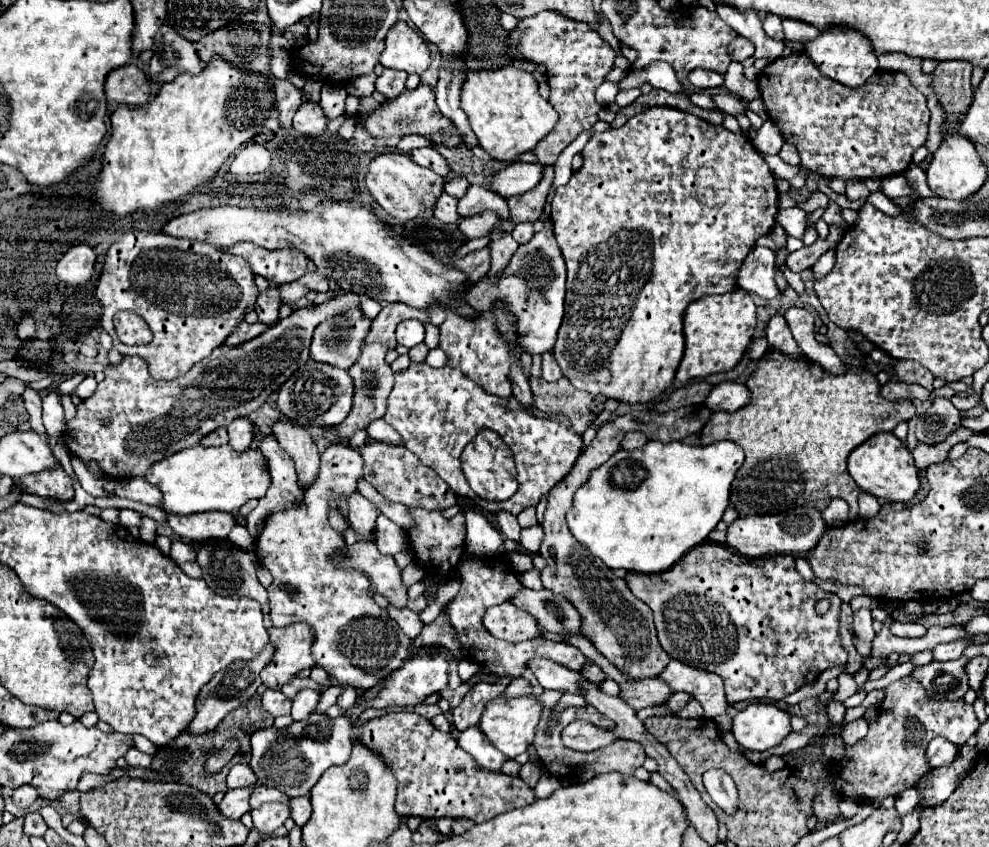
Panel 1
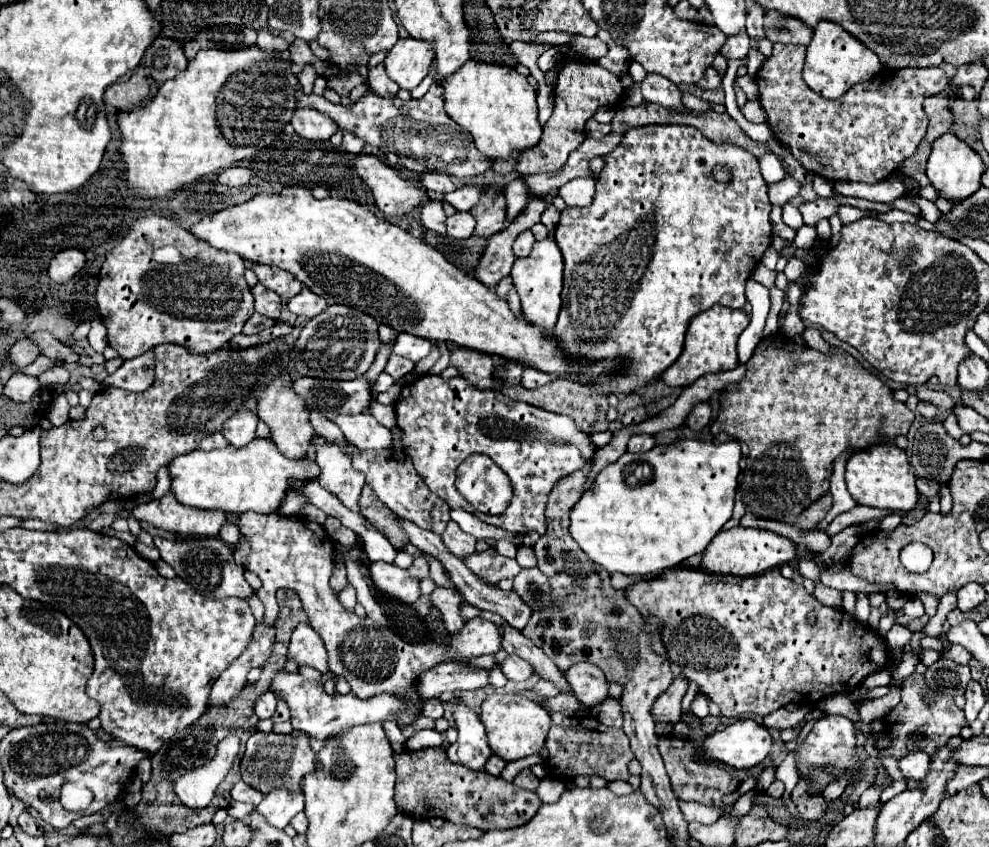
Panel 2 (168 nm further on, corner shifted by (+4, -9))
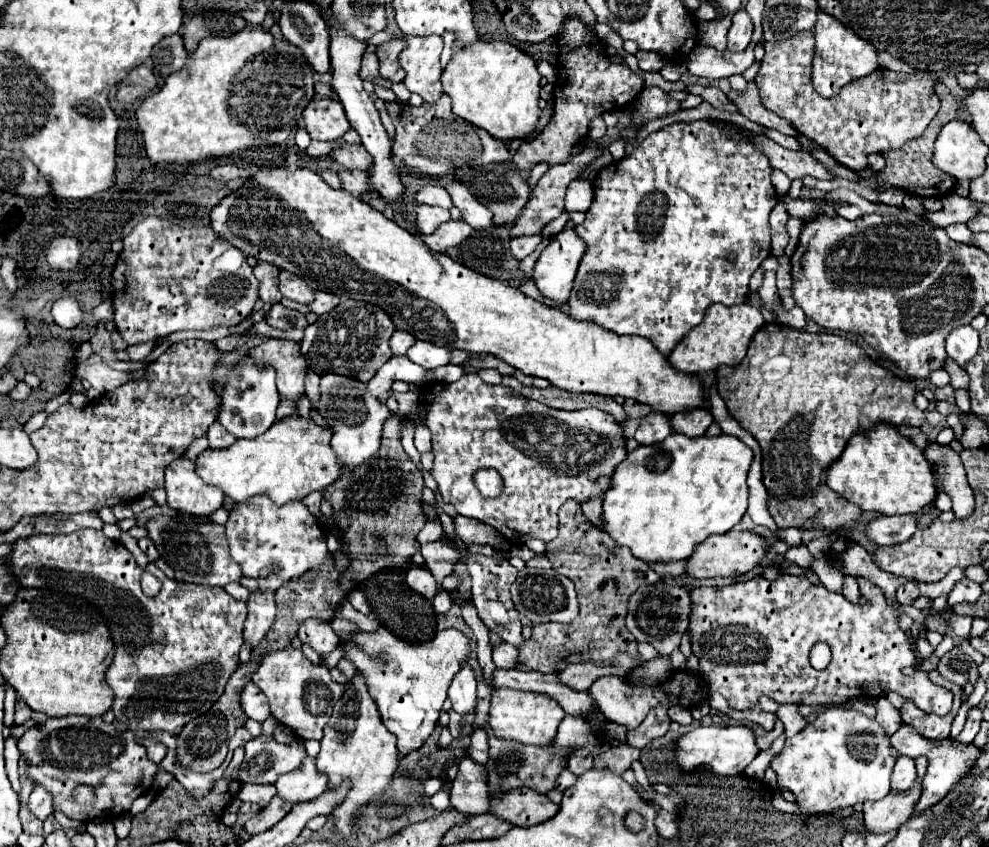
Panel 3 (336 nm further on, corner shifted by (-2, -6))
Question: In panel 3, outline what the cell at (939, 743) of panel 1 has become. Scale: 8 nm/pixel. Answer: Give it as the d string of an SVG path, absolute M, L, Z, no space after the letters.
M899 756L891 776L891 790L907 790L915 778L917 778L915 760L909 756Z

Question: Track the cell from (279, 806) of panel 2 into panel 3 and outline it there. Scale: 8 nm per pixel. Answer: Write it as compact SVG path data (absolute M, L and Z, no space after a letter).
M305 758L297 770L277 778L275 788L277 796L285 798L285 802L301 804L319 798L327 788L327 778L317 772L315 758Z

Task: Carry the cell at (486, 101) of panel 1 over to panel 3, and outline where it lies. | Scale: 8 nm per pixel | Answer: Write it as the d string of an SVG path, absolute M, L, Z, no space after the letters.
M475 42L469 48L461 48L453 54L453 58L449 60L449 64L443 70L441 82L443 82L443 90L451 96L453 100L453 114L487 130L493 138L509 142L509 140L517 140L517 138L525 138L529 136L541 116L539 110L539 90L541 90L541 74L535 68L535 60L531 56L527 56L525 52L521 52L519 48L505 44L505 42Z

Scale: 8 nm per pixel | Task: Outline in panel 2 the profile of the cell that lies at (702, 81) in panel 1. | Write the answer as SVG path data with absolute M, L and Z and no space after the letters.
M709 67L709 69L705 71L705 75L703 75L703 79L699 81L699 85L701 85L703 89L717 89L717 87L721 85L721 79L723 79L723 75L717 73L717 69Z

